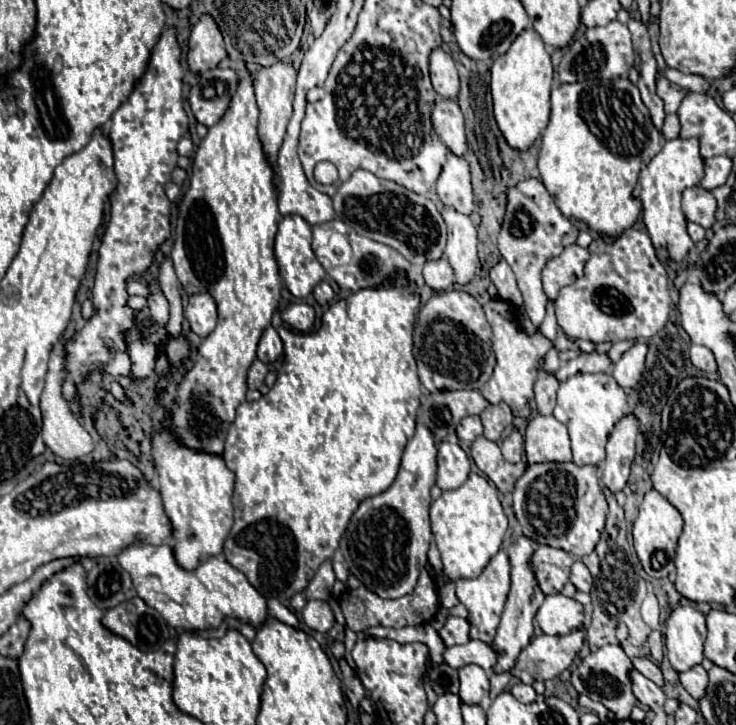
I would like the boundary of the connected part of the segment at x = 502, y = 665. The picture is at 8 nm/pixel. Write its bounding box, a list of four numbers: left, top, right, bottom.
[491,536,545,672]

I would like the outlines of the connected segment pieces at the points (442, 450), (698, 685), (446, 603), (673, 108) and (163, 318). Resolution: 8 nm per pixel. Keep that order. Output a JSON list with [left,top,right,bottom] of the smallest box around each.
[[437,442,471,490],[679,666,709,700],[439,582,459,608],[657,80,687,114],[149,282,169,328]]

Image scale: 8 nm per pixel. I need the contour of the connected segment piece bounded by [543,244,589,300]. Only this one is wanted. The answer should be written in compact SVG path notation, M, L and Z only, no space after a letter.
M571 244L563 250L561 256L547 262L547 266L543 268L543 290L547 292L549 300L555 300L563 286L573 284L573 276L583 274L583 266L587 260L587 248Z

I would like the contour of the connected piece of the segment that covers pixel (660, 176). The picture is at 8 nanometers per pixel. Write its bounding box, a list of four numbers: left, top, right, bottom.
[633,140,703,262]

